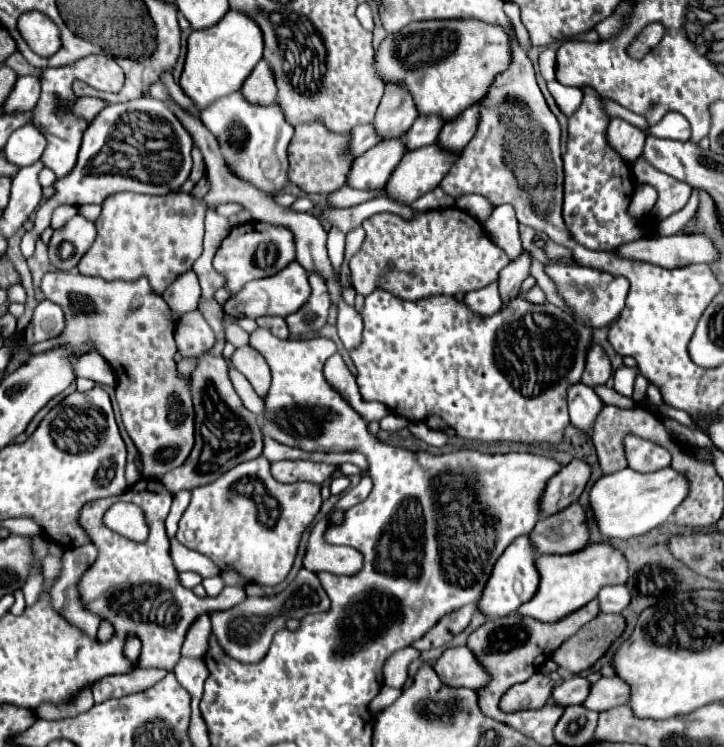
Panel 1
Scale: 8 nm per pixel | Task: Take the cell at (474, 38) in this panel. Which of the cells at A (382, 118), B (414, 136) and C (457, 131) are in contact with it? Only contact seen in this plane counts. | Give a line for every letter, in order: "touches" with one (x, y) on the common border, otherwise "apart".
A: touches (409, 92)
B: touches (433, 113)
C: touches (462, 111)

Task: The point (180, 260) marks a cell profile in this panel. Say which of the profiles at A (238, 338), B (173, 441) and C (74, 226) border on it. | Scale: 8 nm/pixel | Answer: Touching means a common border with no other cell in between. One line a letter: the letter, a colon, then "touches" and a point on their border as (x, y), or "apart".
A: apart
B: touches (121, 279)
C: touches (88, 247)

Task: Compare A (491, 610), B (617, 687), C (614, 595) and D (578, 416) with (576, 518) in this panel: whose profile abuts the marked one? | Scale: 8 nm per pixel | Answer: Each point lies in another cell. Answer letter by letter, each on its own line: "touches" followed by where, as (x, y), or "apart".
A: touches (531, 545)
B: apart
C: apart
D: apart

